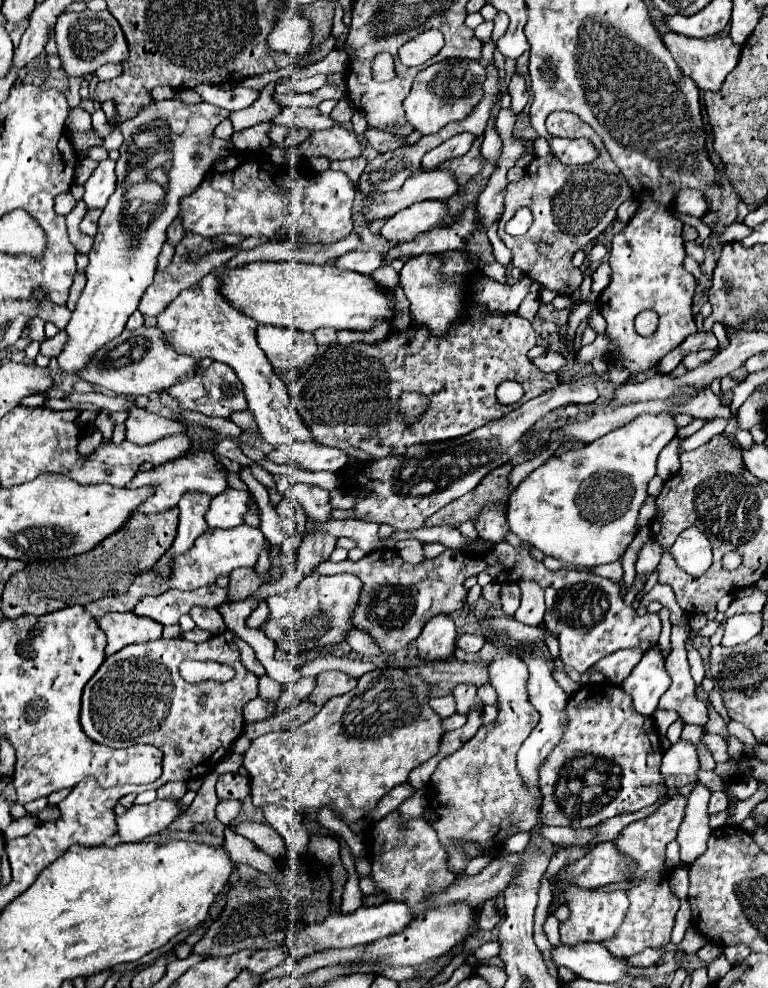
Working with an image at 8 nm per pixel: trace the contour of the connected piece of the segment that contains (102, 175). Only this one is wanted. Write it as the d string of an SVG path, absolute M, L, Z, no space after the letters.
M106 159L102 163L98 163L96 171L92 173L92 177L84 183L84 201L88 207L92 209L102 209L106 207L108 197L114 193L116 189L116 173L114 173L114 161Z

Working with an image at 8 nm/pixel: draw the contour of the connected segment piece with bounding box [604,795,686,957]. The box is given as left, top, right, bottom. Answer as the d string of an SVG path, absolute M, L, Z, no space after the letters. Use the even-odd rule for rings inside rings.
M674 795L674 797L666 799L650 817L630 823L616 839L618 849L638 861L638 869L632 875L632 879L636 879L636 883L628 889L630 909L626 913L626 919L620 925L616 937L612 941L604 943L606 949L610 949L610 953L614 953L618 957L632 957L646 947L662 947L664 943L670 941L670 931L674 927L674 917L680 907L680 901L670 891L668 879L664 877L670 873L665 864L665 851L666 845L676 839L676 831L684 817L684 807L686 807L686 799L682 795Z

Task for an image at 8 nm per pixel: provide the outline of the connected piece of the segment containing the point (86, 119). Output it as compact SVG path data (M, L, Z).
M72 108L70 117L66 120L66 129L69 131L89 131L93 129L91 116L82 108Z

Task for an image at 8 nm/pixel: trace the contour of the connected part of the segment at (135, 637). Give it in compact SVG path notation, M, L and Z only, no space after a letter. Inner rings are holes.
M134 611L130 613L108 613L98 619L102 631L108 637L106 655L120 651L132 643L146 643L162 637L162 625L158 621L150 621L150 617L138 617Z

